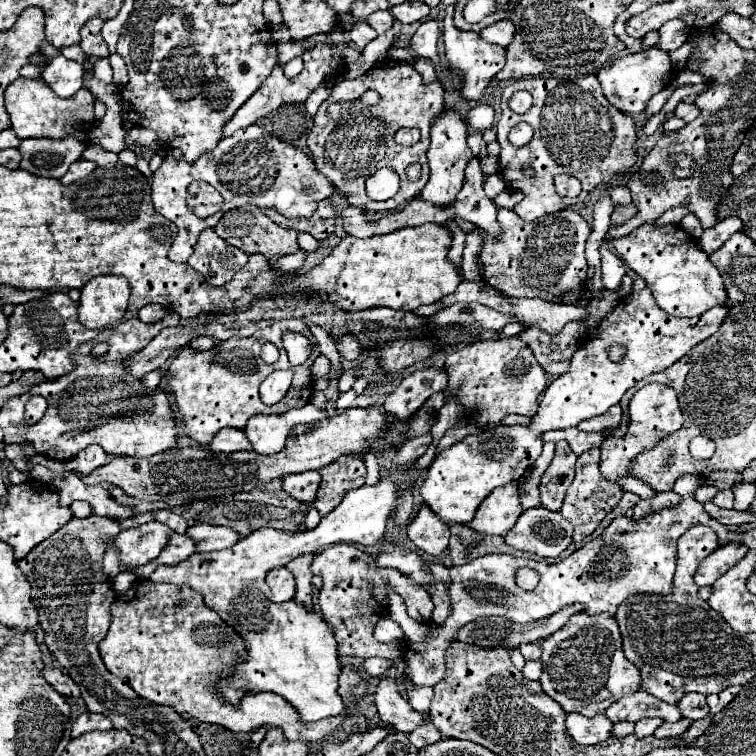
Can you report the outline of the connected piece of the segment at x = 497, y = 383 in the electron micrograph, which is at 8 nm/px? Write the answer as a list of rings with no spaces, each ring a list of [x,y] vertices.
[[[520,338],[474,342],[464,350],[452,352],[446,358],[444,370],[448,374],[448,400],[460,402],[464,406],[464,416],[474,420],[482,430],[494,428],[508,414],[534,416],[538,400],[548,386],[546,372],[534,358],[530,346]]]

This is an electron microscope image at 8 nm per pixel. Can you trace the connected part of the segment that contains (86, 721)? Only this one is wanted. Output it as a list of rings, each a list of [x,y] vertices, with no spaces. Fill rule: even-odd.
[[[84,712],[80,714],[74,724],[72,724],[72,732],[70,736],[76,738],[84,732],[92,732],[92,730],[112,730],[112,724],[108,722],[108,718],[104,718],[102,714],[94,714],[94,712]]]

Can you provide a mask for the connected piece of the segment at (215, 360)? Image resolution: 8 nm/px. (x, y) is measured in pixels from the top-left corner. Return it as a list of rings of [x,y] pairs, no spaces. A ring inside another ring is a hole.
[[[298,318],[278,320],[266,328],[256,330],[248,338],[230,338],[204,352],[184,346],[176,356],[172,356],[170,368],[164,374],[166,390],[176,400],[176,416],[182,422],[186,436],[190,436],[192,440],[200,444],[208,444],[212,440],[212,434],[216,434],[216,430],[220,428],[226,428],[226,426],[244,428],[246,420],[254,414],[282,414],[292,408],[300,408],[310,400],[310,394],[312,394],[310,366],[318,358],[320,352],[318,352],[316,342],[312,342],[312,358],[308,358],[302,366],[290,366],[286,350],[282,346],[282,334],[288,330],[310,334],[308,326]],[[264,342],[276,342],[276,346],[280,348],[280,358],[276,364],[264,364],[260,360],[260,346]],[[282,368],[290,368],[294,372],[292,386],[278,404],[268,406],[260,400],[258,386],[264,382],[268,374]]]

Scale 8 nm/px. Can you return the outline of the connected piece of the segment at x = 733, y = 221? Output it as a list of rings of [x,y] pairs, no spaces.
[[[728,216],[724,220],[720,220],[712,230],[704,230],[704,234],[698,240],[700,250],[704,250],[706,254],[710,254],[712,250],[718,250],[734,232],[740,232],[744,226],[744,222],[738,216]]]

